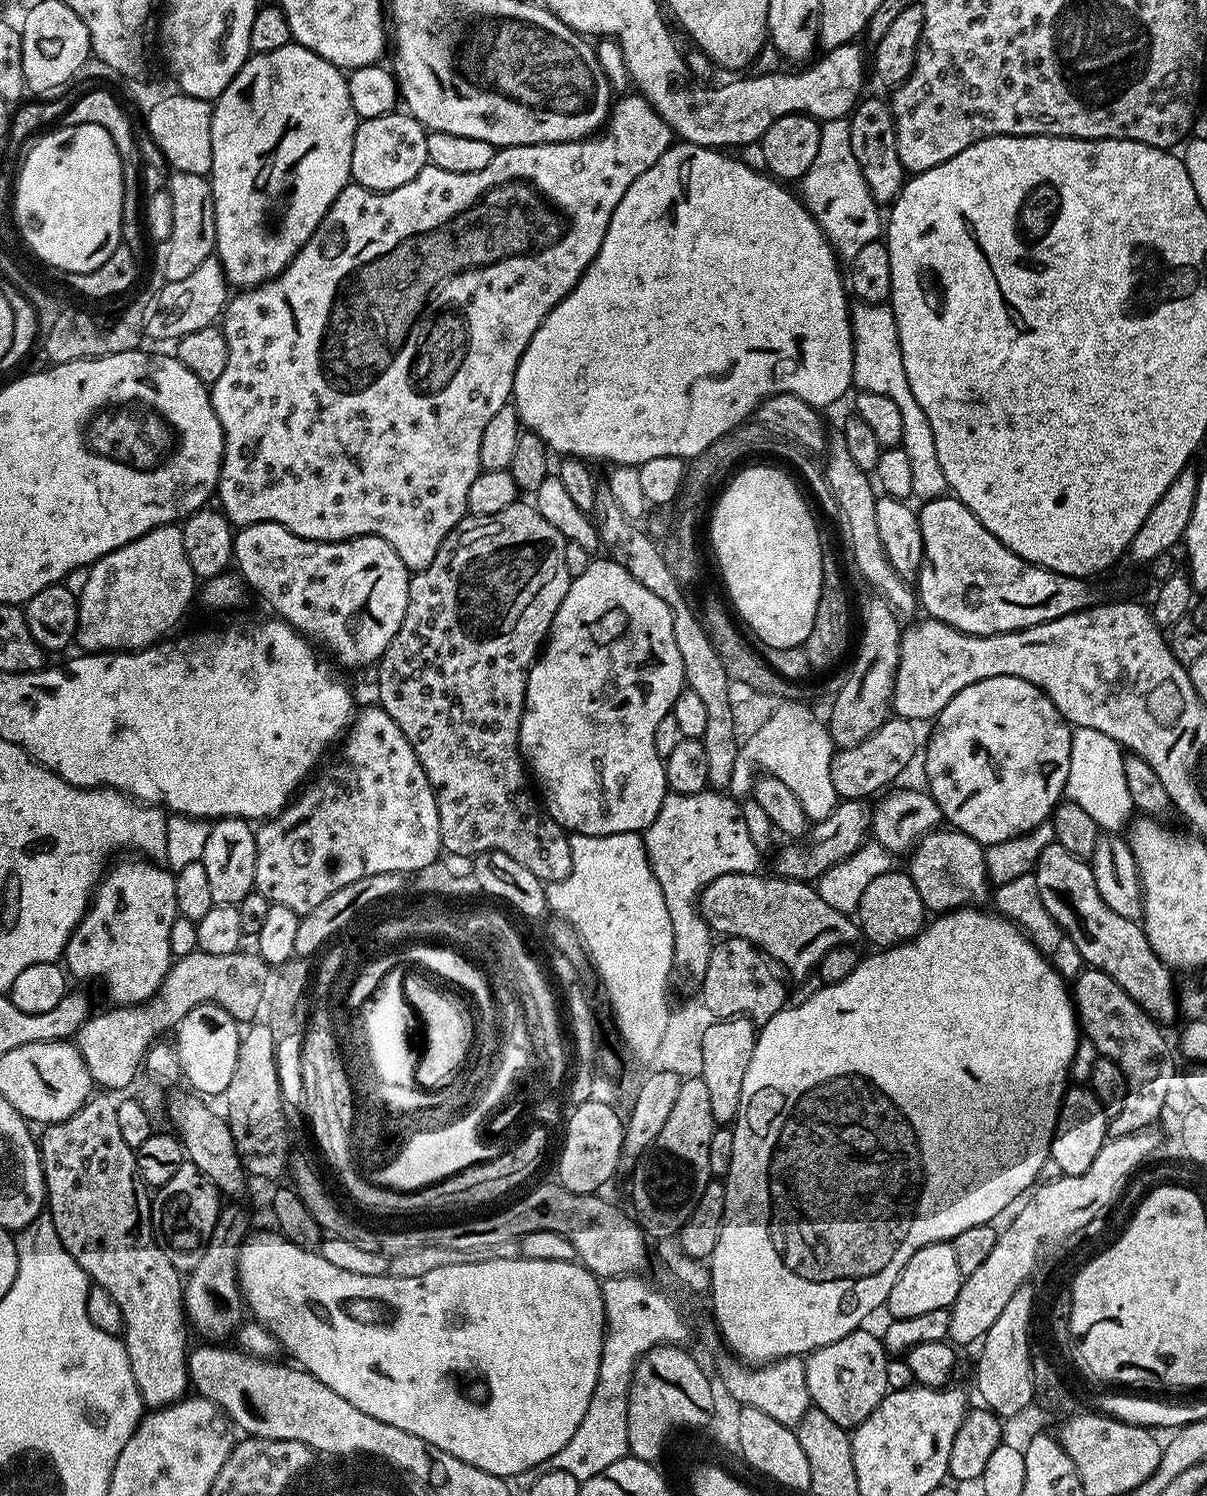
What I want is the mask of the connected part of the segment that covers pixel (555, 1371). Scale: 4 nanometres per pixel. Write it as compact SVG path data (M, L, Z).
M279 1231L260 1232L249 1235L245 1239L240 1249L240 1259L236 1261L236 1274L240 1281L240 1290L243 1299L246 1301L246 1308L253 1312L255 1323L271 1332L277 1345L281 1349L284 1348L293 1356L295 1363L300 1368L318 1378L320 1382L324 1382L326 1386L330 1386L331 1390L340 1394L351 1405L358 1407L363 1413L368 1414L371 1418L381 1419L382 1422L390 1423L391 1426L398 1426L401 1430L409 1431L416 1434L419 1438L425 1439L433 1446L438 1446L441 1450L446 1450L454 1458L460 1458L463 1462L468 1462L471 1466L476 1466L479 1470L488 1471L492 1475L501 1476L503 1478L515 1478L523 1472L532 1472L541 1466L547 1465L554 1458L554 1454L558 1454L558 1450L562 1450L562 1446L566 1446L566 1442L570 1442L570 1438L574 1438L574 1430L578 1430L582 1418L586 1418L586 1406L590 1406L590 1398L594 1394L594 1386L598 1382L598 1362L602 1358L602 1342L604 1341L604 1307L602 1306L602 1290L600 1289L601 1281L592 1273L589 1268L576 1260L567 1260L566 1262L546 1262L545 1260L526 1260L523 1258L514 1260L484 1260L474 1261L466 1265L452 1265L439 1267L428 1274L419 1275L418 1278L398 1278L390 1275L375 1276L374 1278L366 1278L366 1274L349 1274L346 1270L338 1270L338 1266L333 1266L331 1262L326 1262L326 1258L320 1256L319 1251L303 1248L294 1242L285 1240Z

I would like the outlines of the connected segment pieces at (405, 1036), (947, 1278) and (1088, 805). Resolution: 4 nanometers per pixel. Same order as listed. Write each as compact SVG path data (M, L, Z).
M397 966L392 968L385 977L381 978L380 984L367 1000L362 1008L362 1019L364 1021L363 1043L368 1043L368 1056L372 1059L372 1068L380 1077L380 1084L390 1083L406 1087L417 1087L416 1061L420 1059L422 1051L422 1028L418 1023L416 1011L410 1007L404 996L405 969Z
M950 1242L943 1244L931 1244L922 1246L902 1266L902 1274L898 1274L898 1282L890 1286L888 1303L886 1305L887 1315L891 1319L914 1318L918 1314L927 1314L930 1310L951 1309L952 1304L958 1298L958 1290L962 1283L962 1277L958 1270L958 1261L954 1259L954 1246Z
M1072 728L1070 774L1066 778L1064 796L1082 806L1082 810L1086 810L1086 814L1090 814L1090 818L1094 818L1098 827L1108 834L1119 833L1134 816L1134 807L1123 770L1124 758L1125 753L1120 745L1114 742L1114 738L1102 734L1102 730Z

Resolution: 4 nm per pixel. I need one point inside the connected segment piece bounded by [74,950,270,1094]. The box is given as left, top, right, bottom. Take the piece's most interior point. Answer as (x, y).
(113, 1044)

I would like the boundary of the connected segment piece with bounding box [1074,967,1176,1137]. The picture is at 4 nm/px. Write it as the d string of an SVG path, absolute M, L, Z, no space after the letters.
M1085 967L1075 977L1074 1007L1083 1035L1094 1042L1103 1059L1118 1062L1122 1074L1126 1074L1126 1098L1122 1101L1122 1110L1109 1119L1109 1137L1132 1136L1143 1128L1152 1128L1164 1112L1164 1103L1176 1076L1176 1064L1172 1061L1174 1048L1160 1033L1161 1025L1144 1012L1142 1006L1138 1006L1138 1002L1134 1002L1134 998L1110 978L1110 974L1102 974L1097 968Z

